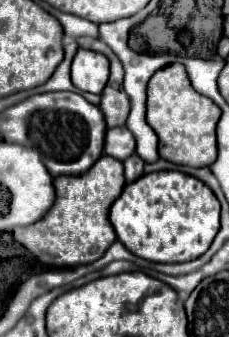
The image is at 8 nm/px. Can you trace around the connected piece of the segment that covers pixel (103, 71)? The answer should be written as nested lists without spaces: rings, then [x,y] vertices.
[[[80,48],[72,62],[72,82],[76,88],[92,94],[102,94],[110,76],[108,58],[100,52]]]

